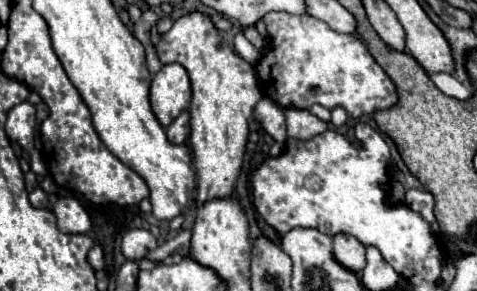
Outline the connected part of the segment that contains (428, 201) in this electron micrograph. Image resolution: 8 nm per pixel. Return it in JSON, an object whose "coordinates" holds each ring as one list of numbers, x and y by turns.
{"coordinates":[[412,188,406,192,406,204,414,210,414,212,420,212,434,228,434,232,438,232,438,226,434,222,434,196,428,192,428,190,422,190,422,188]]}

